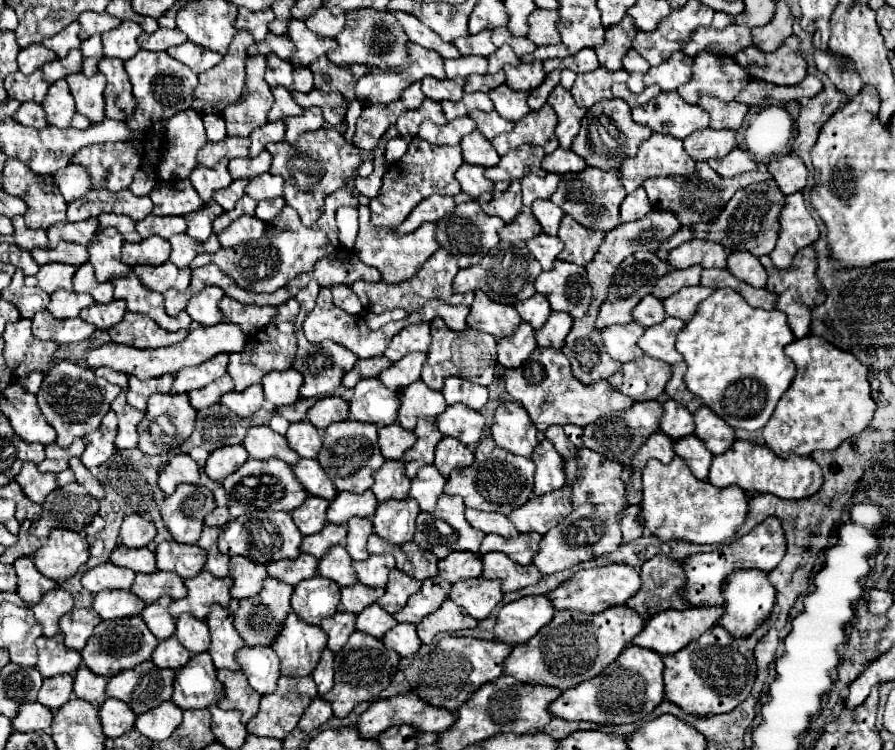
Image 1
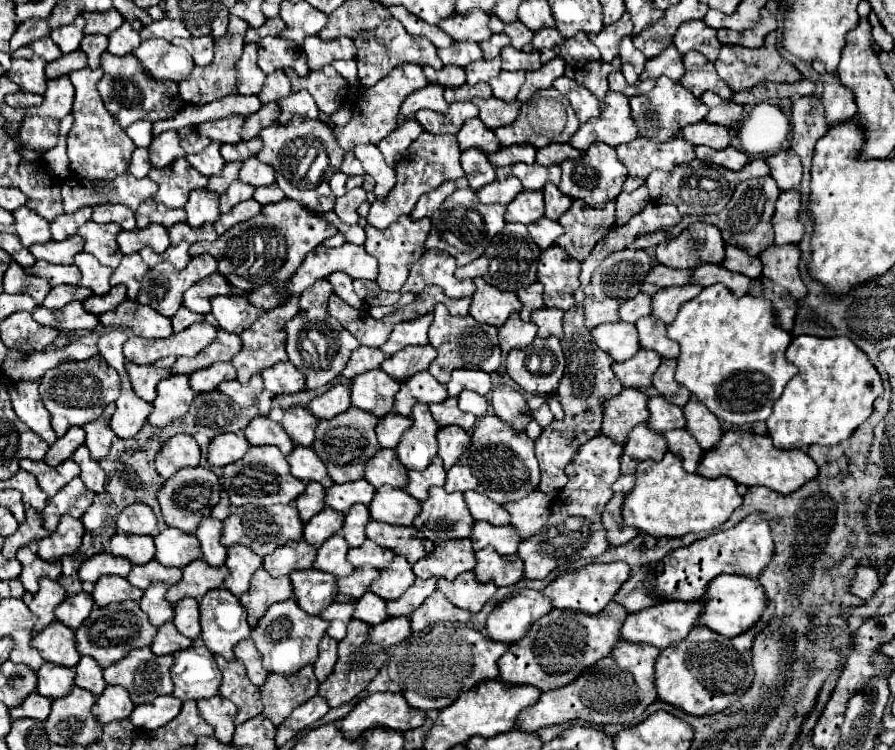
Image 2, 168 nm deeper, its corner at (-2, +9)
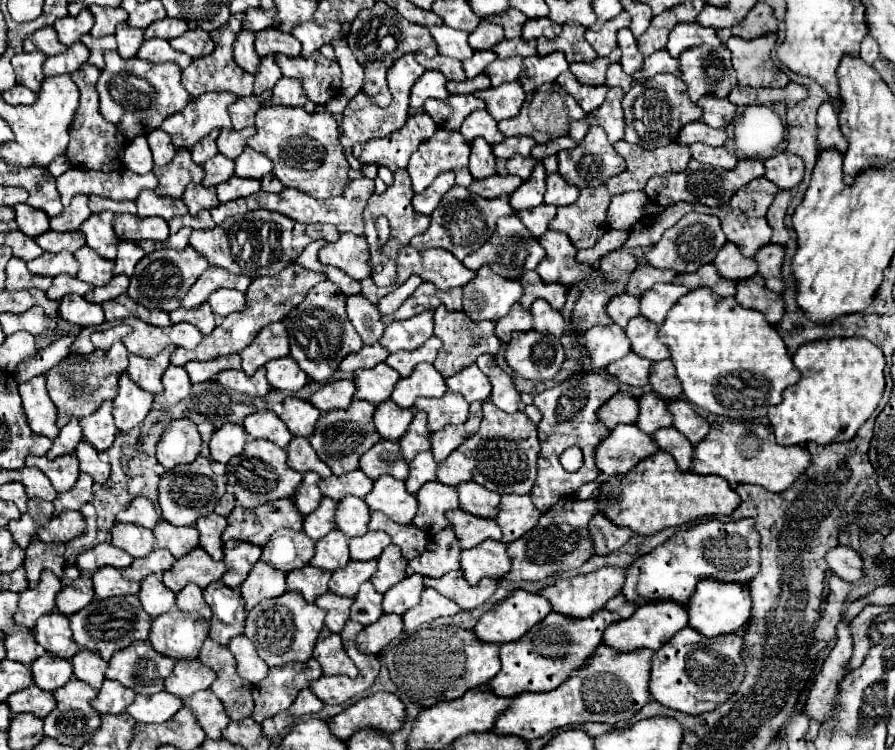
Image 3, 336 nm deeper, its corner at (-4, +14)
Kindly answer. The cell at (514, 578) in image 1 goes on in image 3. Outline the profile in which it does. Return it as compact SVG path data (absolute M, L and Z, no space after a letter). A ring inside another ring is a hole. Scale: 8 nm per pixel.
M483 541L481 545L475 545L471 549L461 551L461 571L463 571L463 577L467 579L469 585L477 585L479 579L483 579L483 577L499 581L505 573L509 573L509 569L511 569L511 557L507 555L507 545L505 543Z

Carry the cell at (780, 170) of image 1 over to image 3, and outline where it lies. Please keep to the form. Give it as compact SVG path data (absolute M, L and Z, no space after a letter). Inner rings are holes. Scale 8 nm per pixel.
M777 153L765 159L765 177L773 181L779 189L795 189L795 185L803 179L803 161L791 153Z

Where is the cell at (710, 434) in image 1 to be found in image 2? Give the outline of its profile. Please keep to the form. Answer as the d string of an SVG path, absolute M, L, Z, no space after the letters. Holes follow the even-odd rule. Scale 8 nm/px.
M689 400L683 406L683 414L687 420L685 428L693 434L697 444L703 450L711 450L711 446L715 446L723 434L719 420L697 400Z

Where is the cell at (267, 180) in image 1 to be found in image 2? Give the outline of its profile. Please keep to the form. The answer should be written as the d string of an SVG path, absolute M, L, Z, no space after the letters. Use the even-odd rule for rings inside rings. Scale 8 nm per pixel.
M249 158L239 170L239 180L251 186L269 186L275 182L275 170L257 158Z

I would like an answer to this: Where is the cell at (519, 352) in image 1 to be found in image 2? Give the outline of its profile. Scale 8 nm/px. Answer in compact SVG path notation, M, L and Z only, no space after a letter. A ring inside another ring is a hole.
M511 314L507 322L501 326L501 350L509 352L513 348L525 348L537 334L537 326L533 322L523 322L519 314Z

